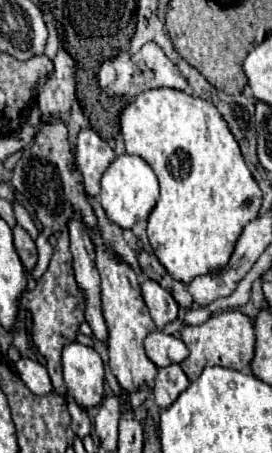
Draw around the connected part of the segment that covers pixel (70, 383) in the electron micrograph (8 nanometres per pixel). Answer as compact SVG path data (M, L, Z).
M70 342L62 350L64 384L80 408L98 406L104 398L104 362L92 346Z

